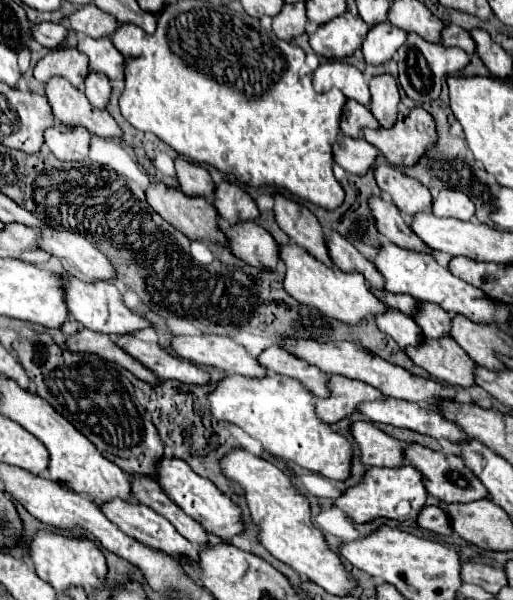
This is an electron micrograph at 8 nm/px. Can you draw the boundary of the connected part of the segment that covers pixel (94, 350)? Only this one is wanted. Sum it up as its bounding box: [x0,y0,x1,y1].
[65,326,159,384]

